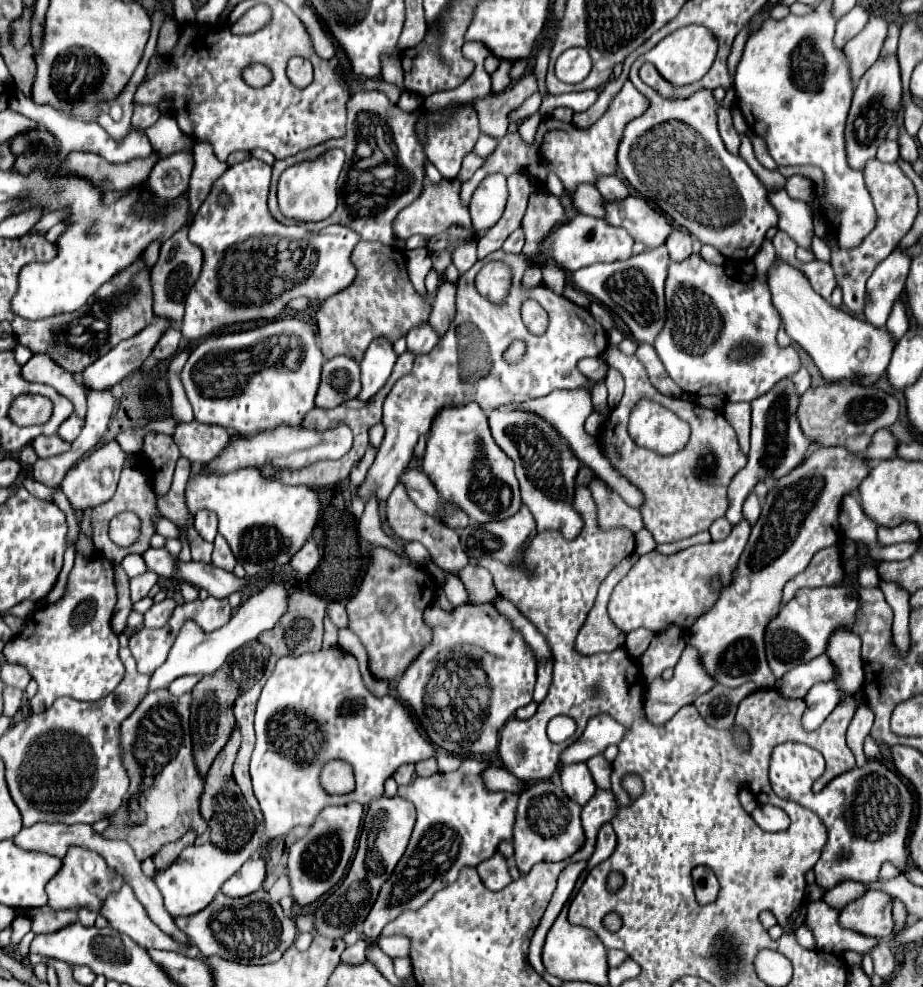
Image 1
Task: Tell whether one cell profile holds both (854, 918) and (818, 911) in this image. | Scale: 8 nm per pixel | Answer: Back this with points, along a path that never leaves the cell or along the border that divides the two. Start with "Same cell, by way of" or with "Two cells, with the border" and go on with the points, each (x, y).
Two cells, with the border (839, 911), (838, 921), (843, 928), (846, 928), (847, 930), (852, 930), (853, 932), (858, 932), (863, 936), (882, 939)

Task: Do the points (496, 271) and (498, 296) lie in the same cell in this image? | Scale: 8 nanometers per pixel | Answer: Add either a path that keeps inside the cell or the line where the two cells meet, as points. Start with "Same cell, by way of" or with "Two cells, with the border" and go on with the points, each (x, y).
Same cell, by way of (492, 282)

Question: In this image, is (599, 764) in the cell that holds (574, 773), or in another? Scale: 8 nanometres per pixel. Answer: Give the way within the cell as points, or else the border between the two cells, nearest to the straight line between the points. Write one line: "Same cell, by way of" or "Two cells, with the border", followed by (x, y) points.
Two cells, with the border (586, 762), (588, 769), (591, 771), (593, 780), (595, 781), (595, 784), (598, 786), (598, 789)

